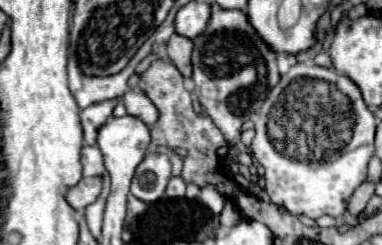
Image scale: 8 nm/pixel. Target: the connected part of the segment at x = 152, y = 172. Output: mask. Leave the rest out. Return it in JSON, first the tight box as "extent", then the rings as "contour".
{"extent":[132,152,170,202],"contour":[[[150,152],[136,168],[136,174],[132,178],[132,194],[144,202],[156,202],[164,196],[170,176],[168,154]]]}

